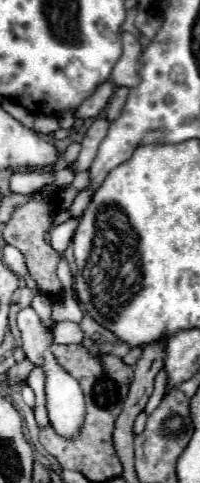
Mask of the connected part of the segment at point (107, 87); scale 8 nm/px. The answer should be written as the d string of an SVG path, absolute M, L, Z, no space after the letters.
M110 81L98 85L98 89L94 91L94 95L90 99L86 99L76 111L74 111L74 117L76 119L94 119L100 115L100 111L108 105L110 97L114 93L114 87Z

